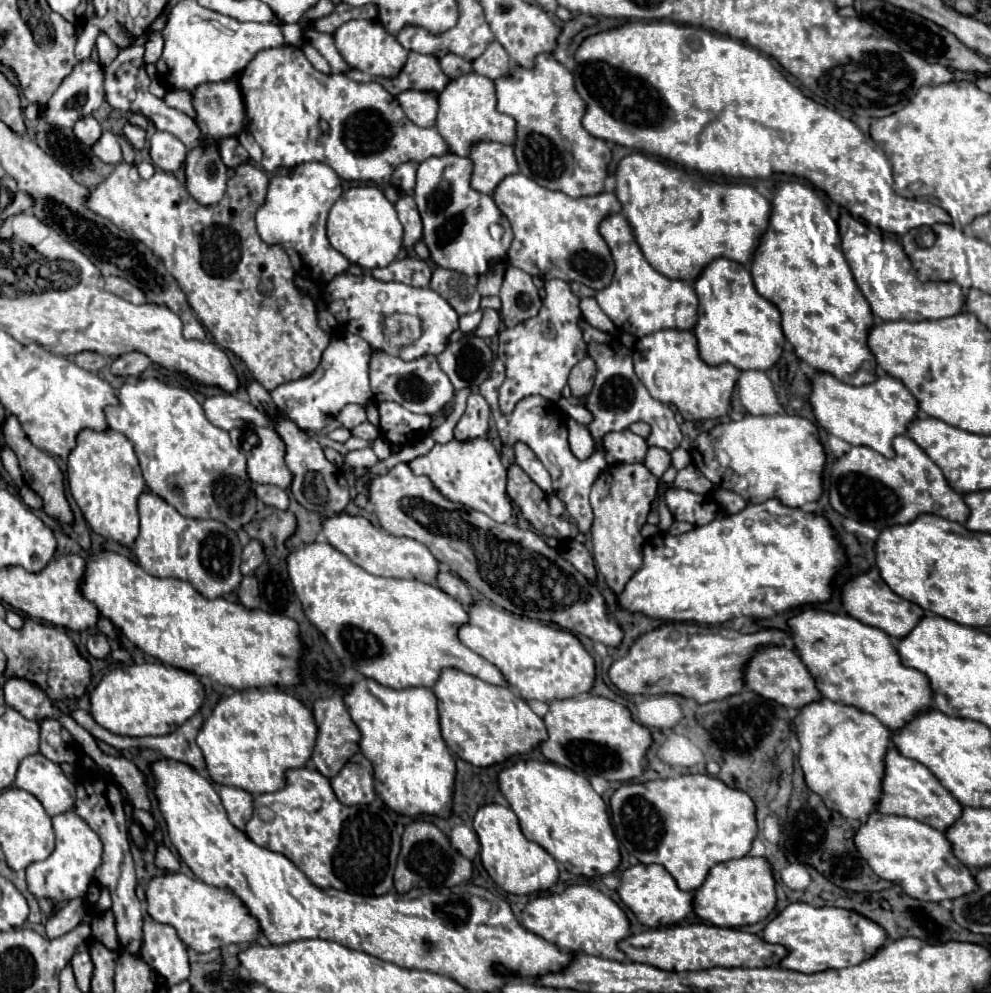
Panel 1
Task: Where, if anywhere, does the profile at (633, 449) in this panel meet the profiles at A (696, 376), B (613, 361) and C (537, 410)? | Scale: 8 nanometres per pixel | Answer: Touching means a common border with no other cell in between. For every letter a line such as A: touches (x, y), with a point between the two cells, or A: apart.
A: apart
B: touches (610, 431)
C: touches (605, 458)

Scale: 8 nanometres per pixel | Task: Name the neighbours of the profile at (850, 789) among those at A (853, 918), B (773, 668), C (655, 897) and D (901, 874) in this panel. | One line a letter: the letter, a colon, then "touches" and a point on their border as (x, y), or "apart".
A: apart
B: touches (811, 702)
C: apart
D: touches (868, 817)

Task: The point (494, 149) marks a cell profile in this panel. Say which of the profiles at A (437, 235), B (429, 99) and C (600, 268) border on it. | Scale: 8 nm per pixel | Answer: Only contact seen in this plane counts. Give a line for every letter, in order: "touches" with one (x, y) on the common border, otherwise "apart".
A: touches (470, 180)
B: apart
C: touches (503, 179)

